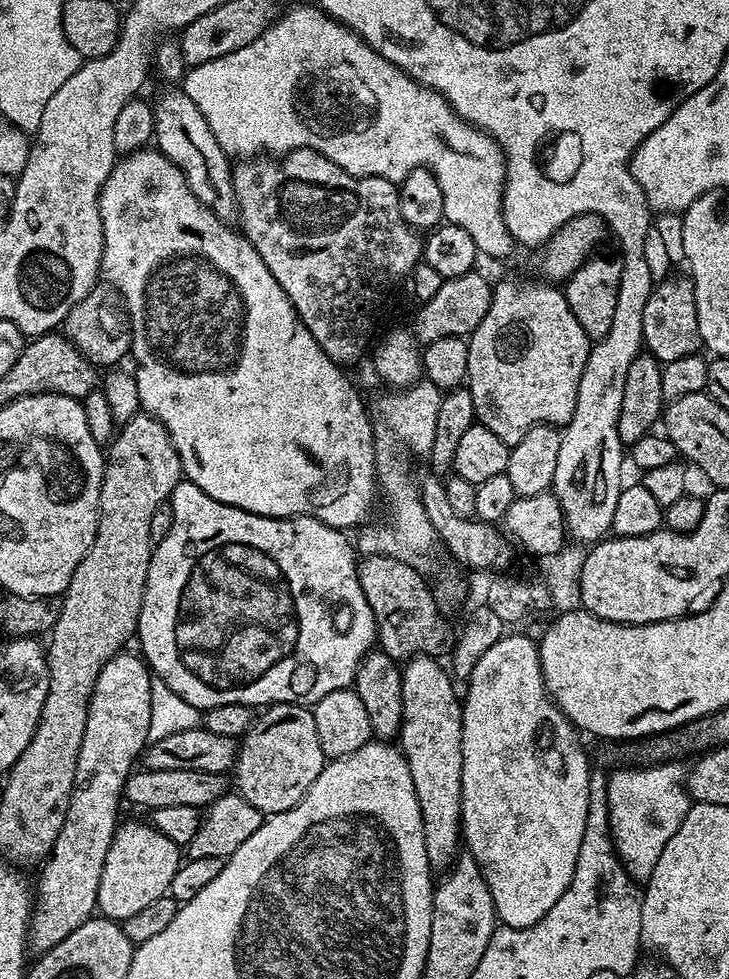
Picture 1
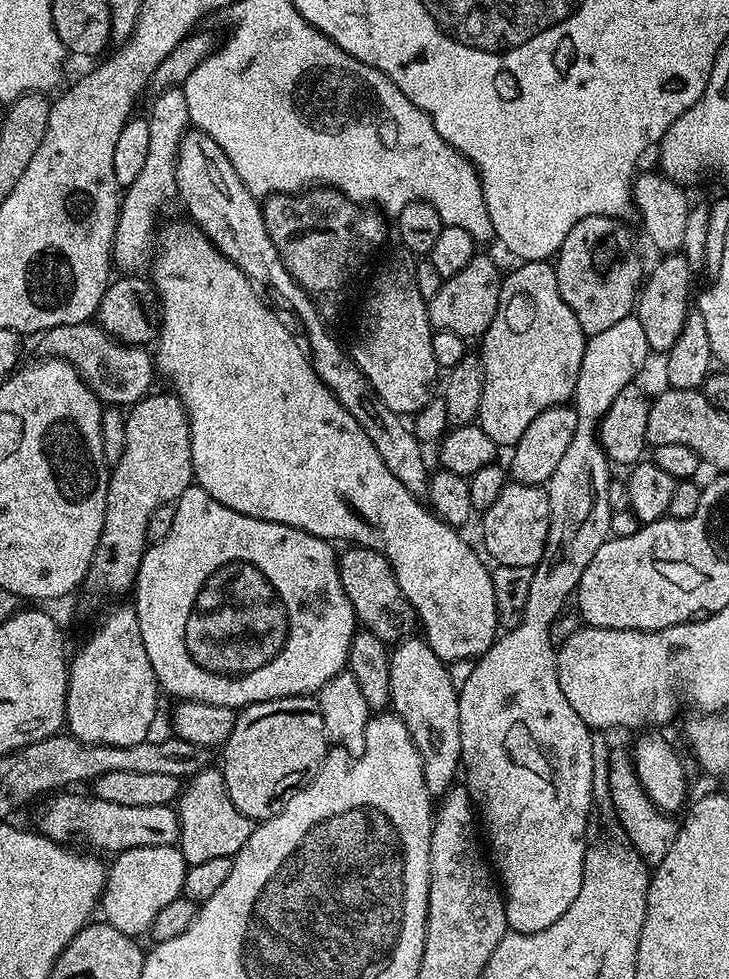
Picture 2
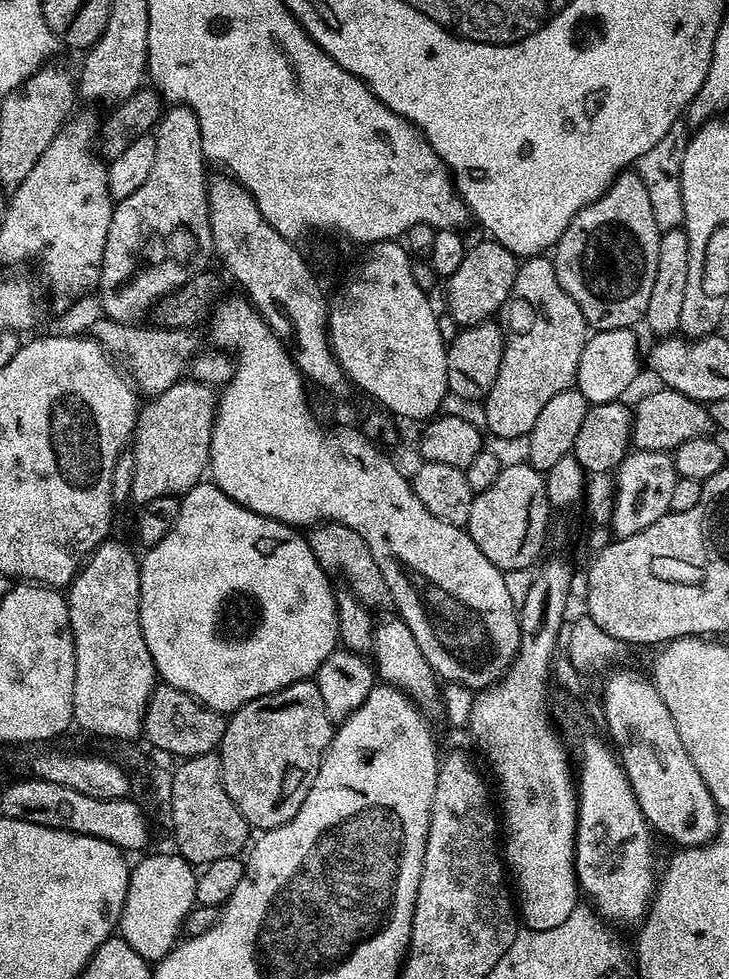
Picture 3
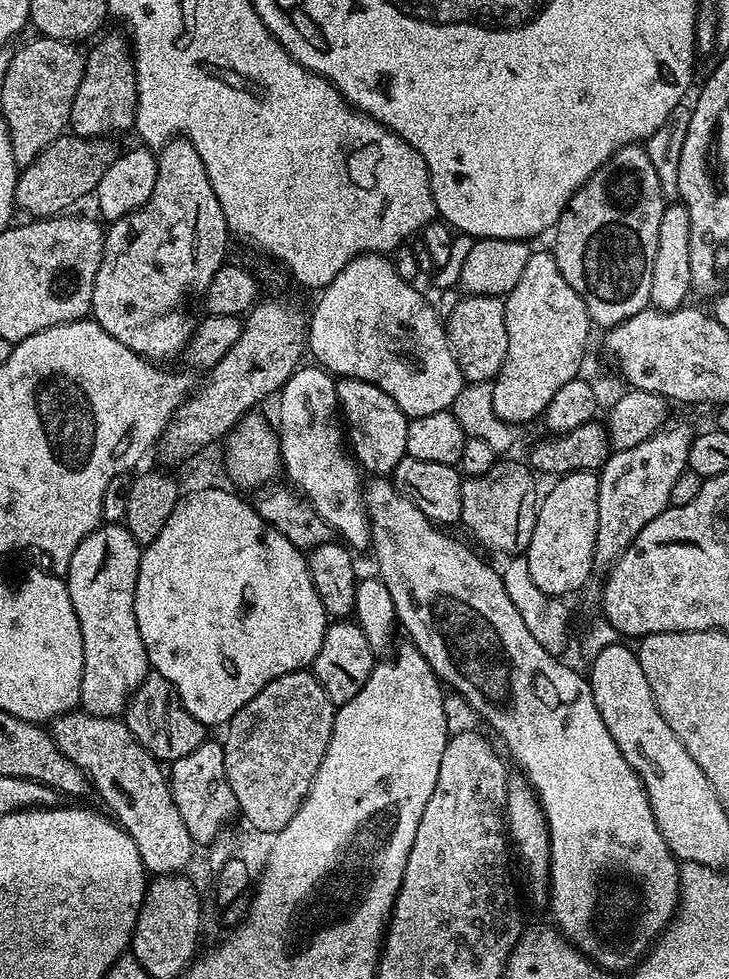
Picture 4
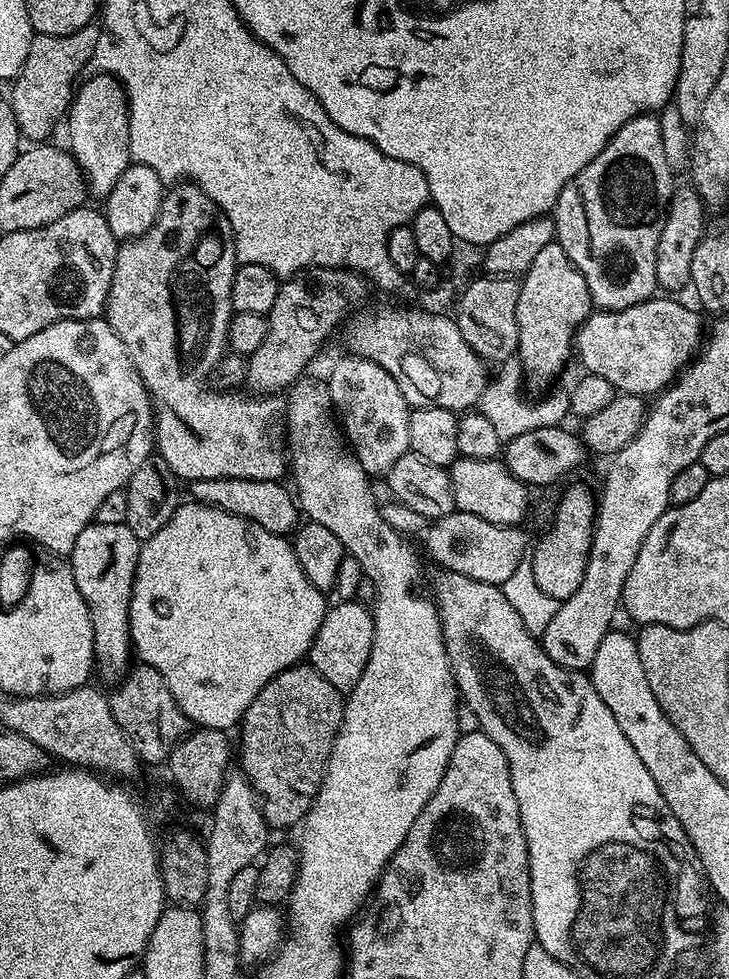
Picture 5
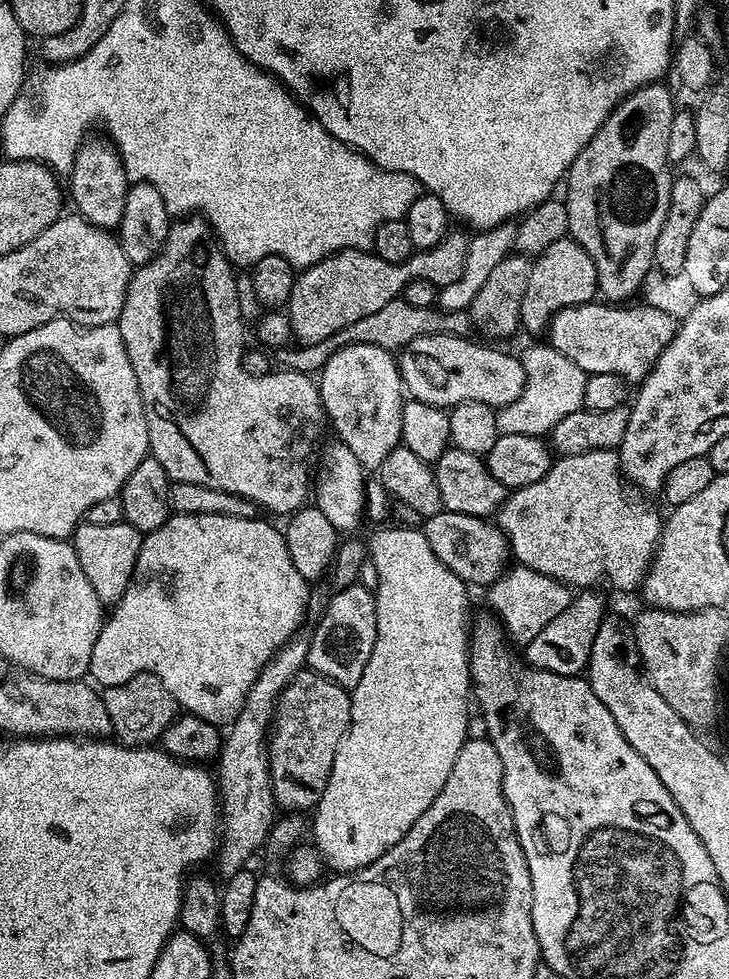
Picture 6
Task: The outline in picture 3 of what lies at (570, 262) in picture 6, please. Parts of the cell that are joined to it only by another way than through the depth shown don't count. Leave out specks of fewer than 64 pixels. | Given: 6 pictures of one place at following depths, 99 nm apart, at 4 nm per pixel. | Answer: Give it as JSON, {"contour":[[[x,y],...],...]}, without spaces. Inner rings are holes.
{"contour":[[[547,255],[529,256],[520,264],[514,278],[514,290],[502,309],[504,349],[498,378],[490,386],[490,394],[482,401],[485,429],[500,440],[527,437],[538,414],[554,394],[573,387],[578,374],[578,362],[590,329],[578,310],[578,302],[562,290],[558,274]]]}

